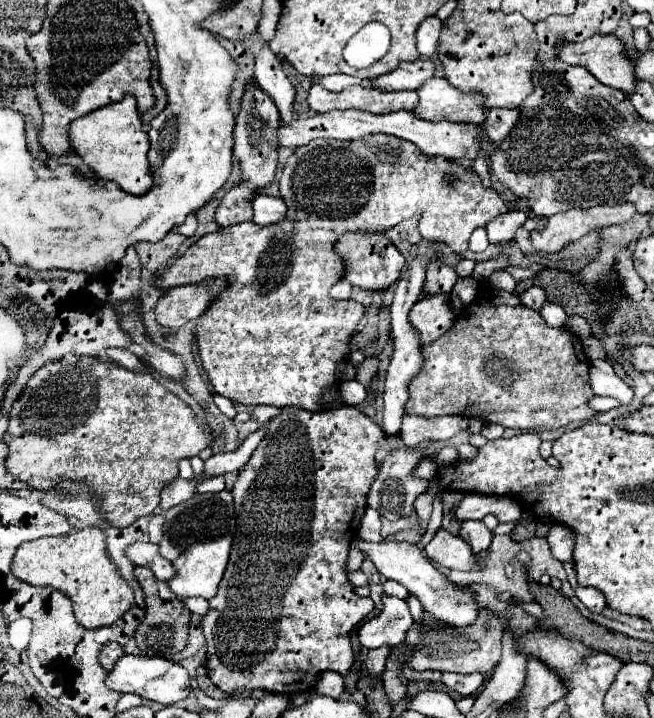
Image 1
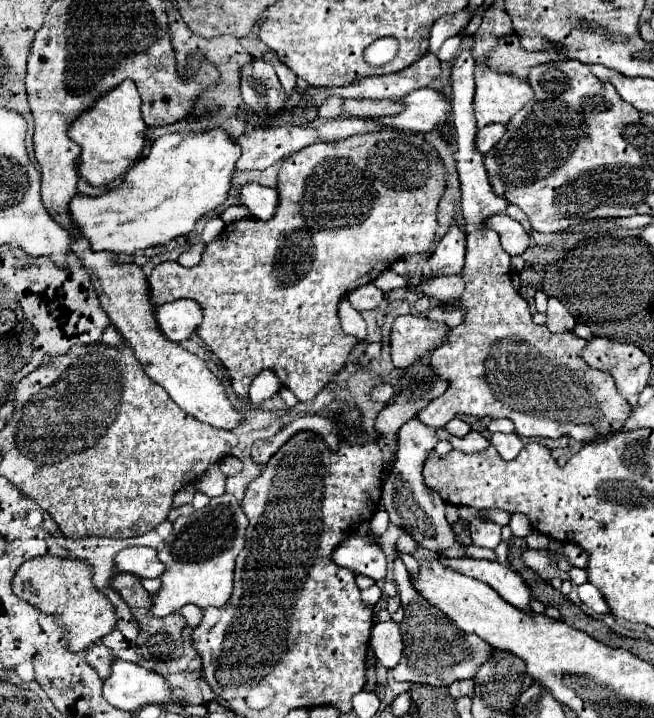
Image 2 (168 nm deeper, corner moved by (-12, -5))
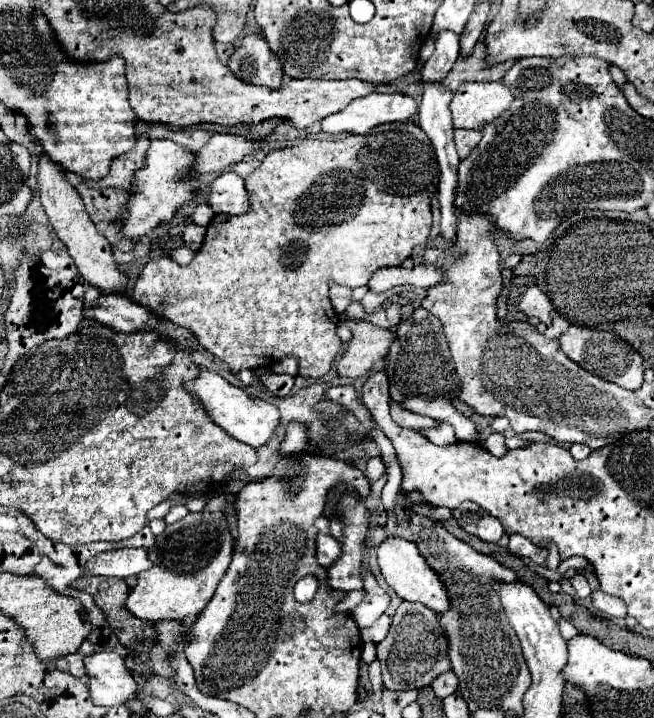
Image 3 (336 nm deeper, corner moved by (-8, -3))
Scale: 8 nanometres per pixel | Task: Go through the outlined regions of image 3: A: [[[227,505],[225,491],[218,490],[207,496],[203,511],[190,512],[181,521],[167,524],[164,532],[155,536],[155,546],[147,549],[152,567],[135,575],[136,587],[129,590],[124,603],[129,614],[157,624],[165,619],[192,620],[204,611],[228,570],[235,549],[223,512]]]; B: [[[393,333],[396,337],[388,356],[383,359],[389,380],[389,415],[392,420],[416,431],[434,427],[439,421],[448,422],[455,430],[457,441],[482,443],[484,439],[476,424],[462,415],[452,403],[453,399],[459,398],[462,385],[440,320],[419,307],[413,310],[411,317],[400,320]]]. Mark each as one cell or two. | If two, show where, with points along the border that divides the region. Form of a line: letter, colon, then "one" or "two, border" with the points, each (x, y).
A: one
B: two, border (391, 400), (414, 412), (437, 421)

